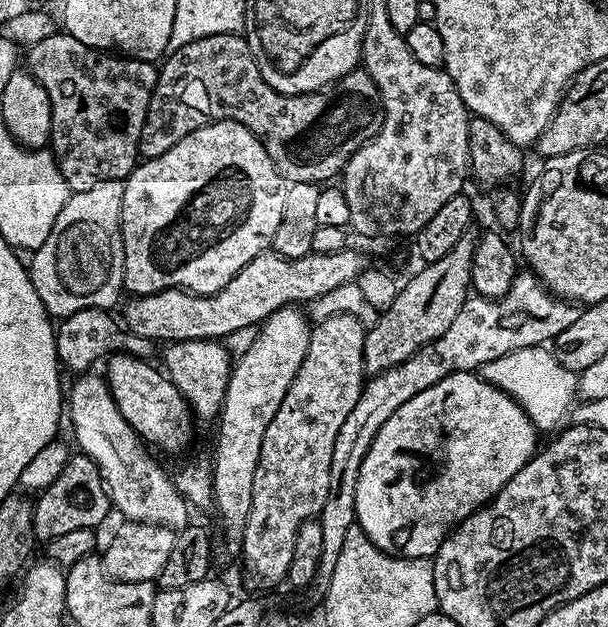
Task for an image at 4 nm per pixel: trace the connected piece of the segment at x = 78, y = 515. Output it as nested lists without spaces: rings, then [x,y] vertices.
[[[74,453],[69,456],[67,464],[61,470],[60,475],[33,500],[34,504],[34,537],[38,541],[49,541],[60,537],[63,533],[72,533],[75,529],[95,529],[106,519],[106,514],[111,514],[112,508],[110,498],[106,495],[106,487],[102,483],[102,478],[98,472],[98,466],[93,461],[81,453]]]

